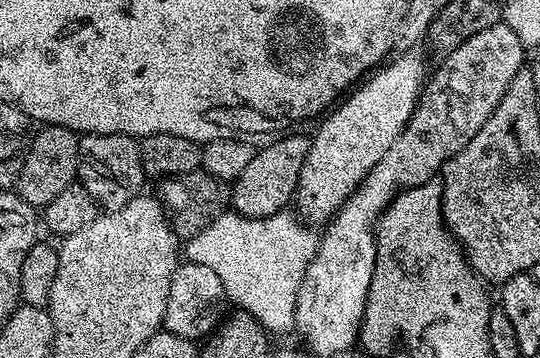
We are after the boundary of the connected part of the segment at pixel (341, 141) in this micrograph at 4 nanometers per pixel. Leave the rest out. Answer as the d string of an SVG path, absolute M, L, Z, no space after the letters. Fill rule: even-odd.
M412 48L380 66L359 85L349 100L345 100L345 104L315 127L310 135L309 156L305 156L293 199L294 209L302 221L315 228L330 222L365 180L373 164L377 164L377 160L389 152L393 140L401 136L429 77L429 66L427 70L421 51Z

